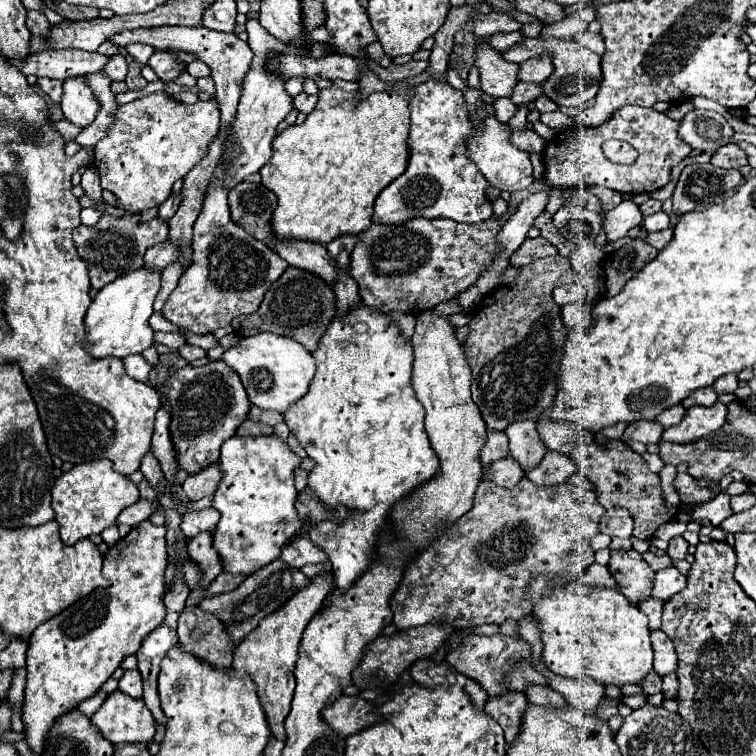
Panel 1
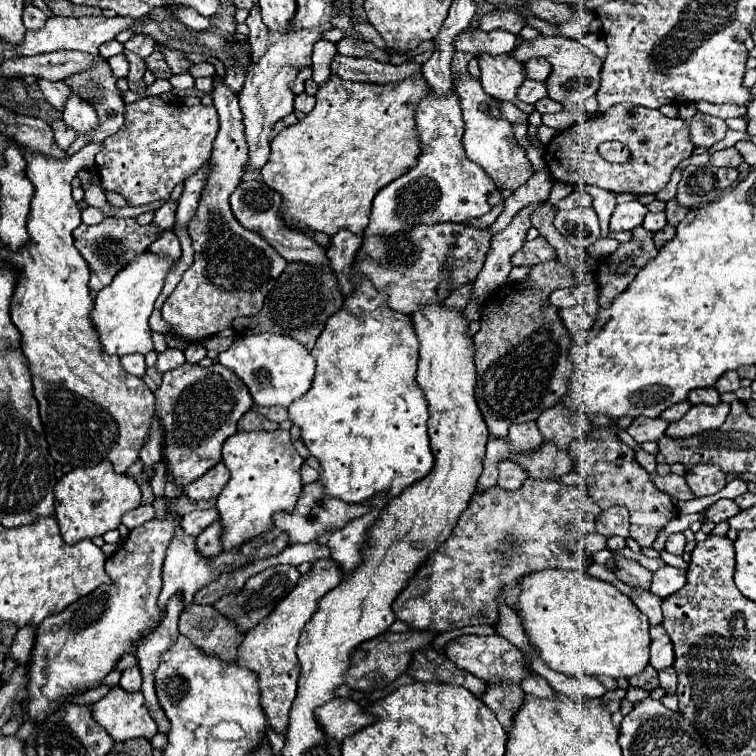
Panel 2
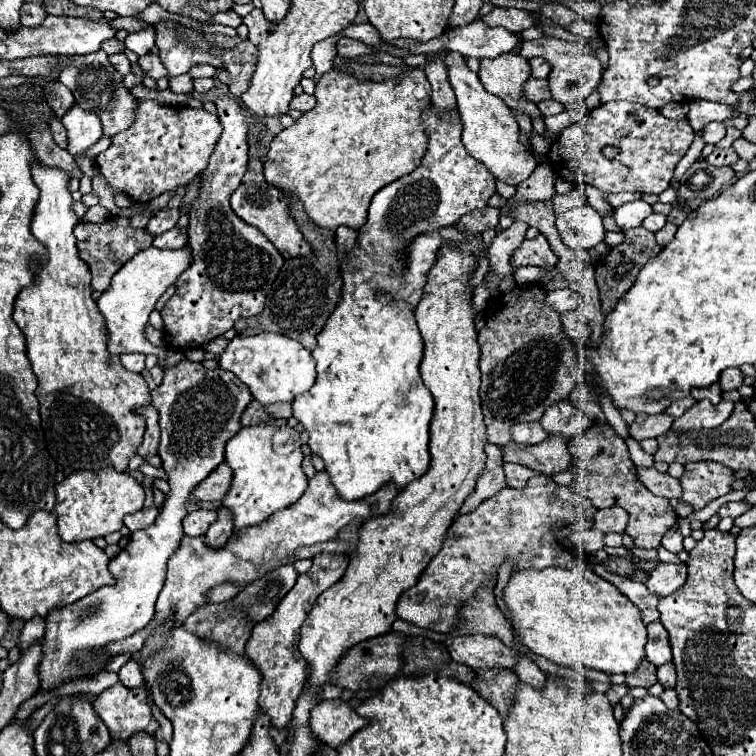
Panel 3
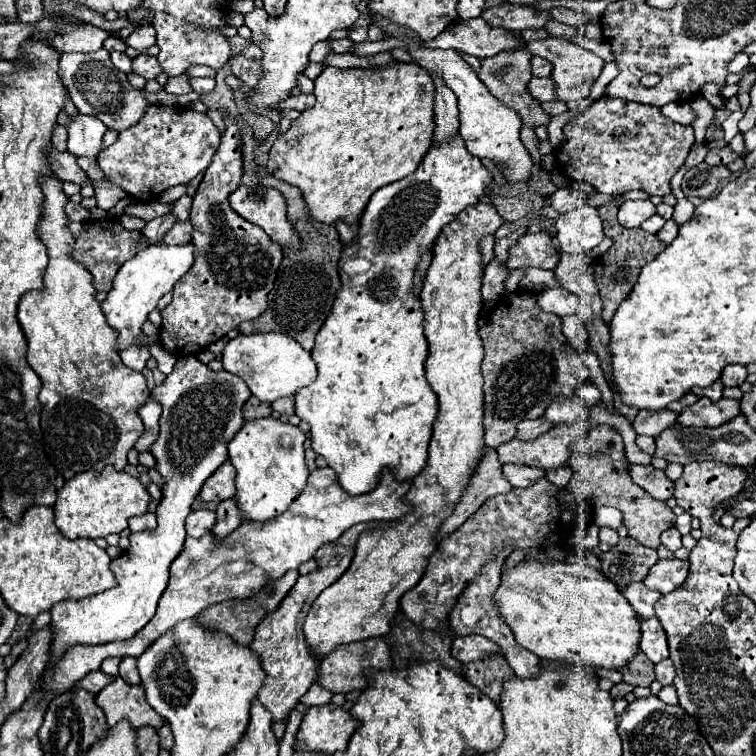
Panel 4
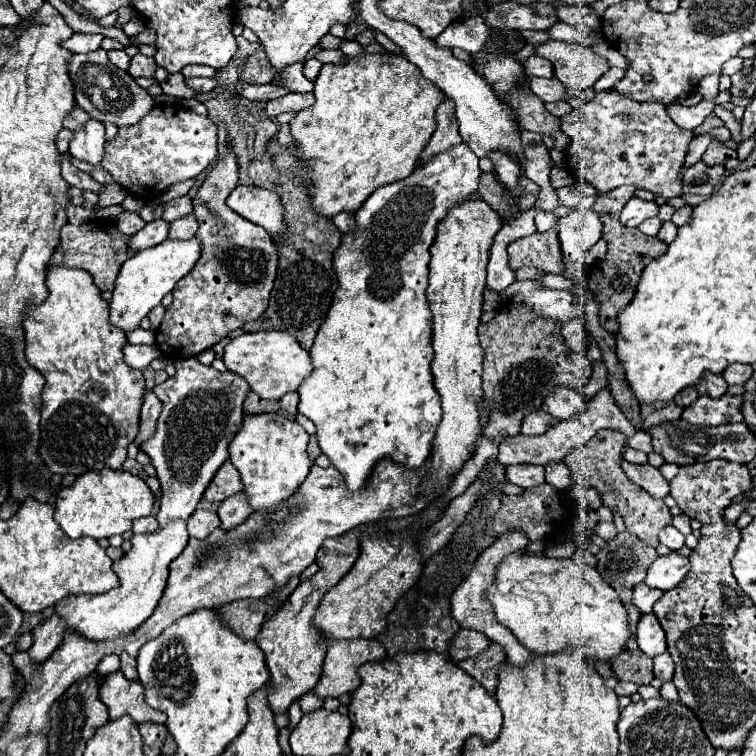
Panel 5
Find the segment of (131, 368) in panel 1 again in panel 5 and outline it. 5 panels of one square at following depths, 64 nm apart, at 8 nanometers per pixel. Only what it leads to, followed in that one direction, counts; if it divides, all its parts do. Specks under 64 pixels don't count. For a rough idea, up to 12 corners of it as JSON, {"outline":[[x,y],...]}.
{"outline":[[126,344],[124,360],[136,370],[144,370],[158,356],[156,344]]}

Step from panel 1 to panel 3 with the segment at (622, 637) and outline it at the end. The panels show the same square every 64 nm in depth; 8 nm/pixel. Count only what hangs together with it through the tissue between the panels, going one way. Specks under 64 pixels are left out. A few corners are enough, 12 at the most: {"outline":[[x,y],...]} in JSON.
{"outline":[[590,566],[516,570],[520,644],[578,672],[644,658],[640,610]]}

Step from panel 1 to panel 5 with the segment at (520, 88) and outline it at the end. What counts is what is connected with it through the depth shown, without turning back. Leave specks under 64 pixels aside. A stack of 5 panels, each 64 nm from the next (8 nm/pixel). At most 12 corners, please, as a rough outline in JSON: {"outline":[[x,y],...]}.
{"outline":[[530,78],[530,90],[542,102],[570,98],[556,78]]}

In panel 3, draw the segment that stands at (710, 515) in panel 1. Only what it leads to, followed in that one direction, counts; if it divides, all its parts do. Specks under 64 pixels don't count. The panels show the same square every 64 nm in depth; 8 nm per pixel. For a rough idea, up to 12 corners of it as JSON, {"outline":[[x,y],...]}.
{"outline":[[728,502],[718,516],[738,518],[750,510],[748,502]]}

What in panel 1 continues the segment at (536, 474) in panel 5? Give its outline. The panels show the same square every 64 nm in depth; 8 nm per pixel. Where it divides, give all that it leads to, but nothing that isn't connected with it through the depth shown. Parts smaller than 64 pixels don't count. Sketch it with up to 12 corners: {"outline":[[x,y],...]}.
{"outline":[[512,458],[490,464],[490,480],[514,488],[524,470]]}

